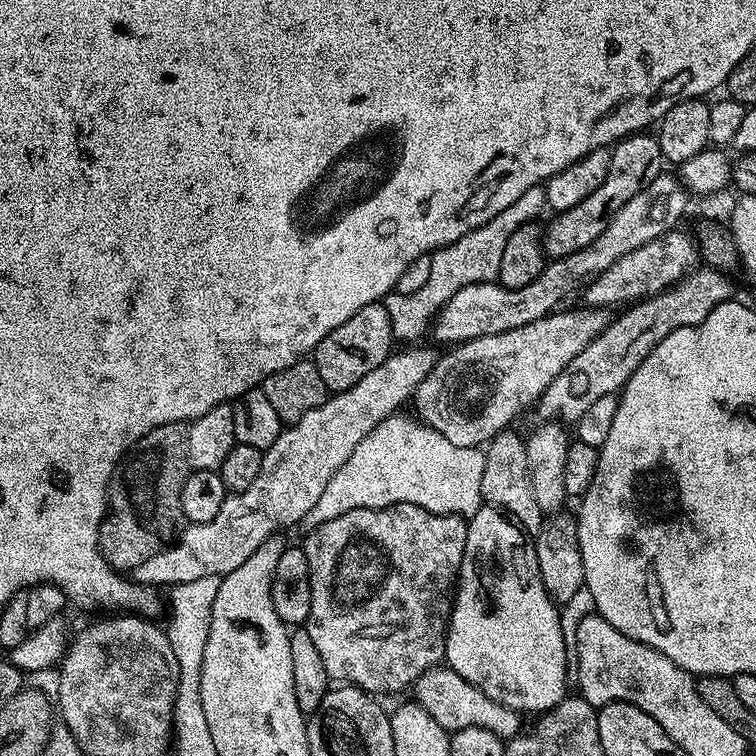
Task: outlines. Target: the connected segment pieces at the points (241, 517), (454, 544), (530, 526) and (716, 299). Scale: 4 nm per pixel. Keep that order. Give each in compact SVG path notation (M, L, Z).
M410 346L404 352L393 351L375 370L344 392L333 393L322 406L304 414L295 424L285 427L274 446L263 449L262 470L249 488L228 495L215 518L201 524L188 524L175 541L154 558L131 569L135 583L157 590L165 586L195 582L197 578L219 576L238 570L266 538L277 535L280 528L300 524L307 512L322 498L326 482L358 450L358 442L366 438L386 418L395 415L436 365L438 352L432 348Z
M413 504L350 510L346 514L338 514L338 518L330 518L330 522L322 522L322 526L307 533L308 541L303 541L302 544L306 562L310 562L310 614L306 621L306 630L326 665L328 677L336 682L355 684L369 694L400 692L403 688L411 689L423 672L437 667L444 660L444 638L448 634L448 618L452 614L454 603L454 585L457 583L460 563L466 550L467 533L468 520L465 517L434 514Z
M510 433L496 435L486 446L481 481L482 496L489 507L499 508L508 513L526 534L535 536L543 528L546 516L535 501L529 462L526 461L525 439Z
M700 266L689 272L683 280L667 288L665 292L659 292L657 296L647 297L625 307L621 311L624 313L617 320L615 317L608 328L602 330L602 334L598 334L598 338L594 338L594 342L590 342L590 346L586 346L586 350L582 350L582 354L578 354L578 358L574 358L574 362L570 362L570 366L566 366L566 370L562 370L562 374L554 378L554 382L550 382L550 386L546 386L546 390L534 405L537 421L575 422L582 418L582 414L585 414L598 398L617 395L623 389L625 382L632 377L634 370L638 370L638 366L650 354L650 350L654 350L654 346L658 346L658 342L666 338L666 334L674 334L674 330L682 326L694 326L702 322L706 314L710 314L710 310L714 310L726 300L733 299L732 284L728 280L731 279L725 273L718 272L715 268Z

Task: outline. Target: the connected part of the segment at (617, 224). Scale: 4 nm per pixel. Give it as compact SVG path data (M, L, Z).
M663 172L648 187L630 198L622 209L618 210L614 218L610 220L610 225L594 240L590 242L583 250L578 250L575 254L570 254L566 258L549 261L542 272L527 286L519 287L518 290L510 290L508 287L502 287L499 282L488 281L486 283L476 283L463 287L450 298L450 302L437 312L436 319L432 324L432 335L440 342L445 344L464 343L467 340L473 340L476 337L486 337L490 334L504 333L506 330L517 329L518 326L528 325L530 322L537 321L538 318L547 316L549 312L557 309L560 303L568 294L577 289L579 291L586 283L596 279L614 264L623 254L636 250L638 246L644 246L654 238L663 236L668 231L673 231L679 224L678 220L683 216L687 206L689 193L682 189L679 179Z

